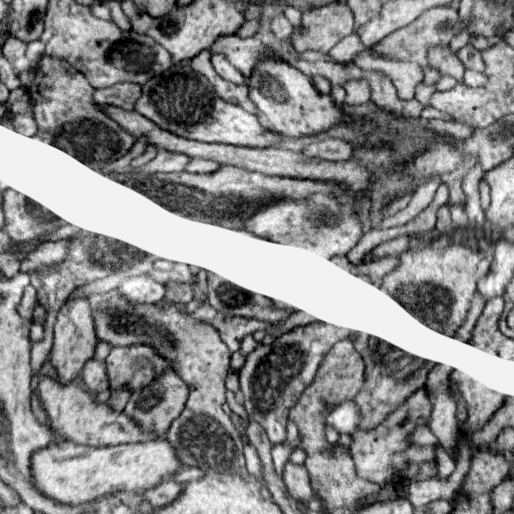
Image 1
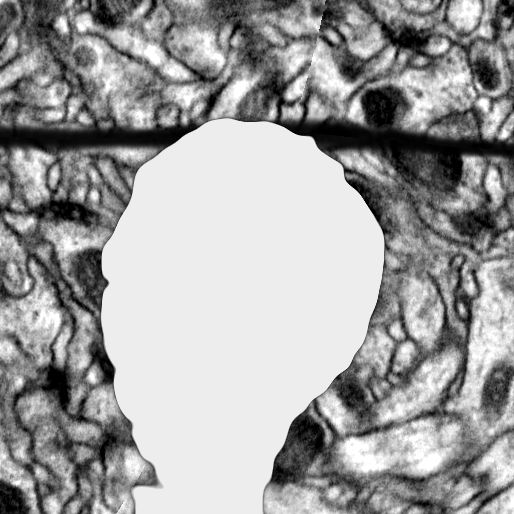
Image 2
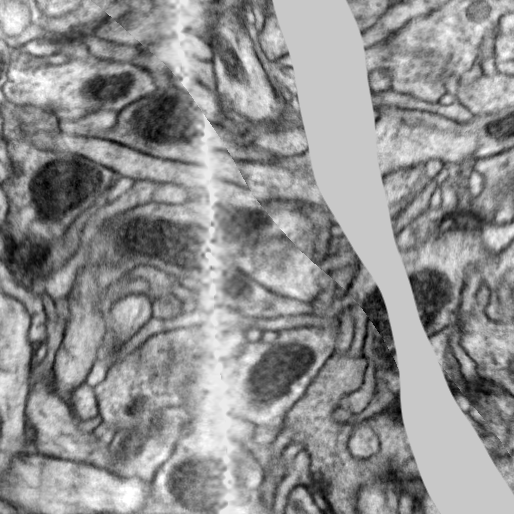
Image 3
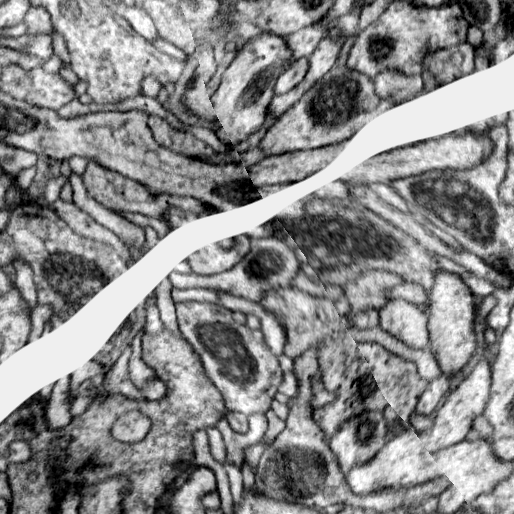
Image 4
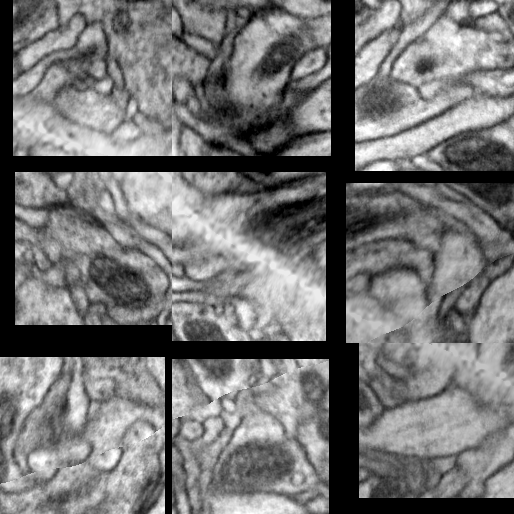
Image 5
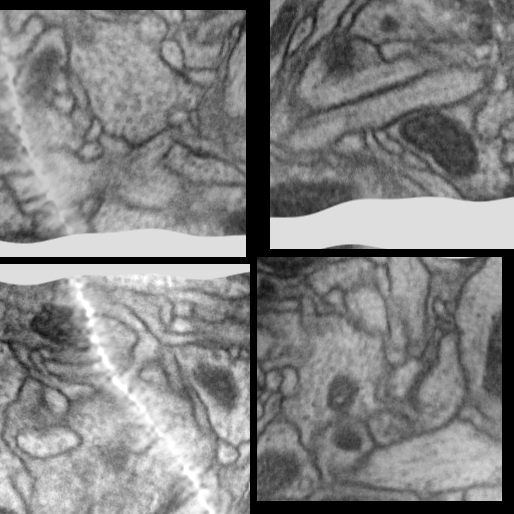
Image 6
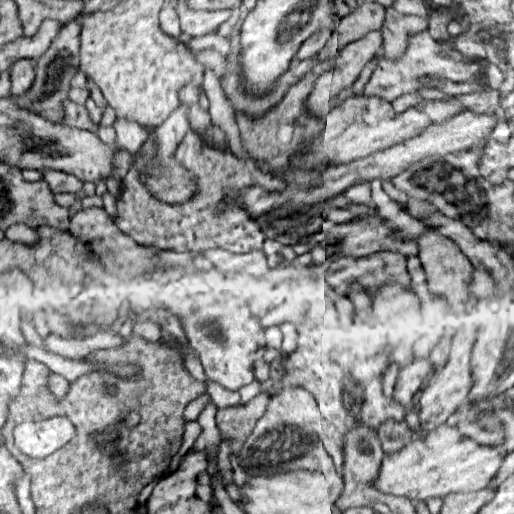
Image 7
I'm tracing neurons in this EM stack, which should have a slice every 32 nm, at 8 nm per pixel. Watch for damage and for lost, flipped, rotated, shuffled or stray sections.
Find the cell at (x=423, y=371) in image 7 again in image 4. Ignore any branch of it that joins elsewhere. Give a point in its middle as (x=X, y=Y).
(x=436, y=389)

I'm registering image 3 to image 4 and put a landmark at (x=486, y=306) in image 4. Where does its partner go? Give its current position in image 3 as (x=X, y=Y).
(x=53, y=315)

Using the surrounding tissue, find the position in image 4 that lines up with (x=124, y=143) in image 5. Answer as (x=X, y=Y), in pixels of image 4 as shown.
(x=72, y=116)

